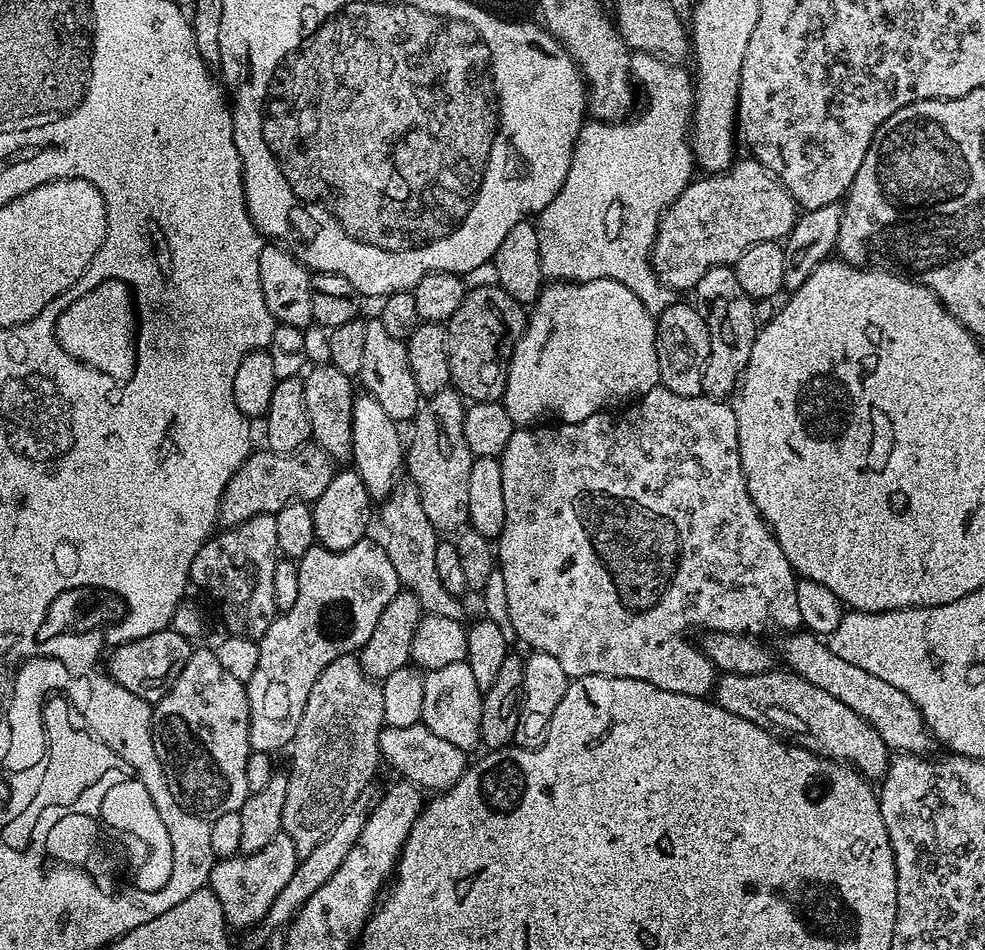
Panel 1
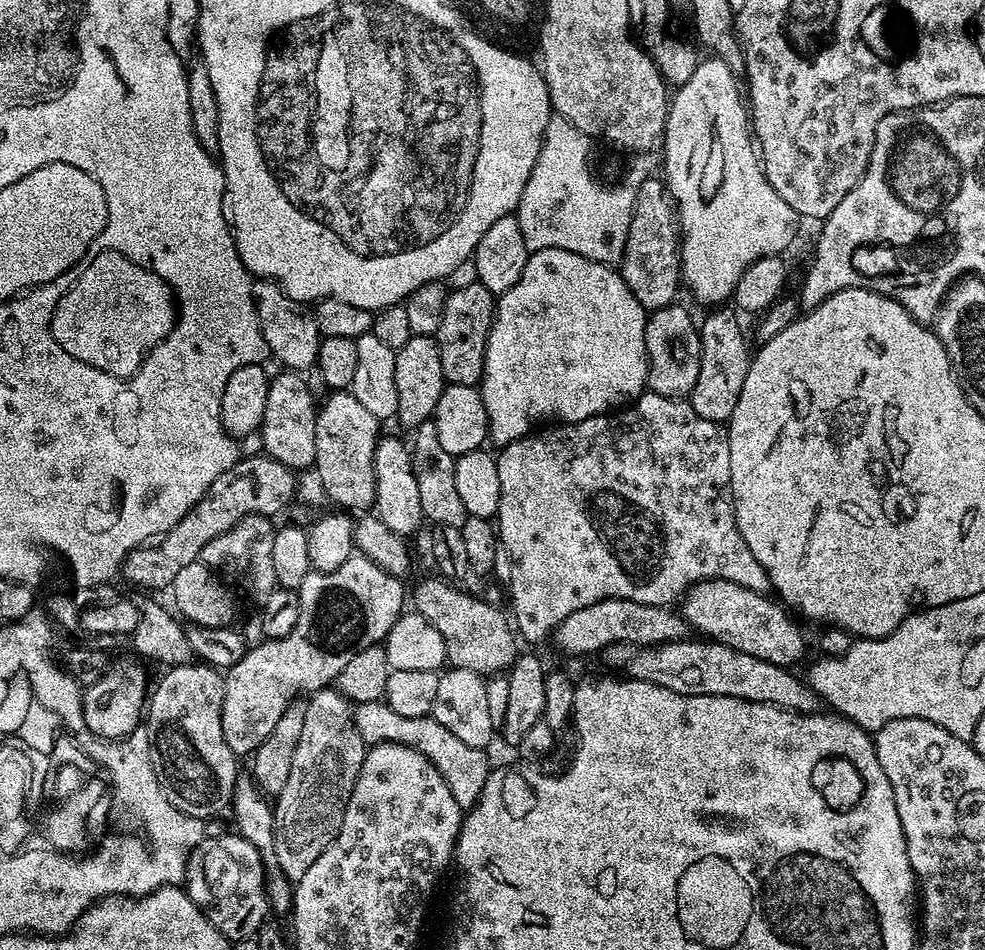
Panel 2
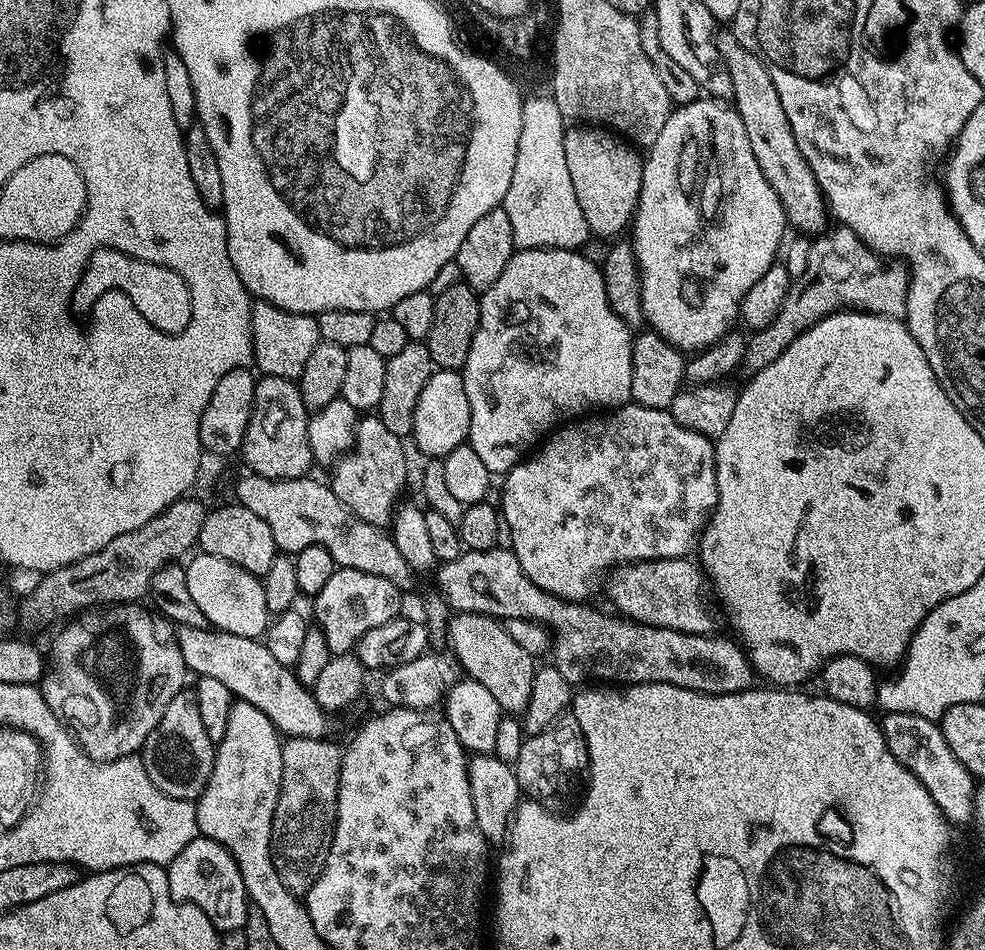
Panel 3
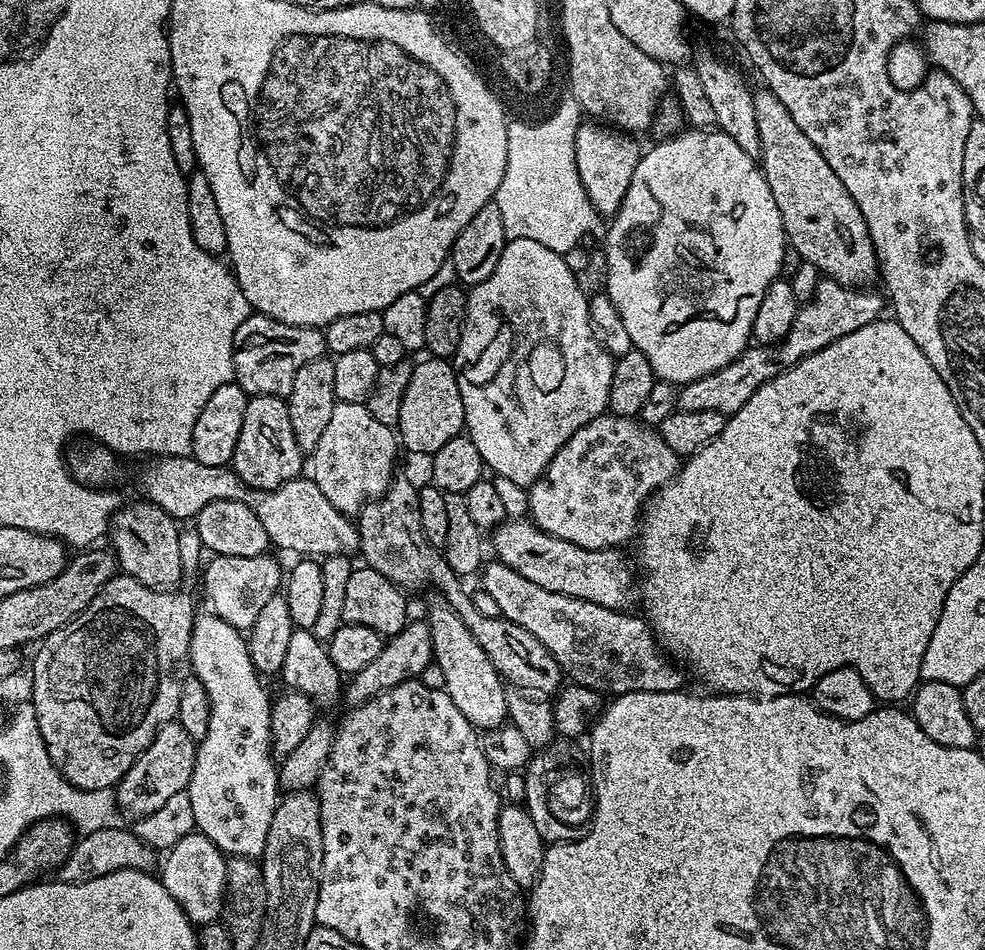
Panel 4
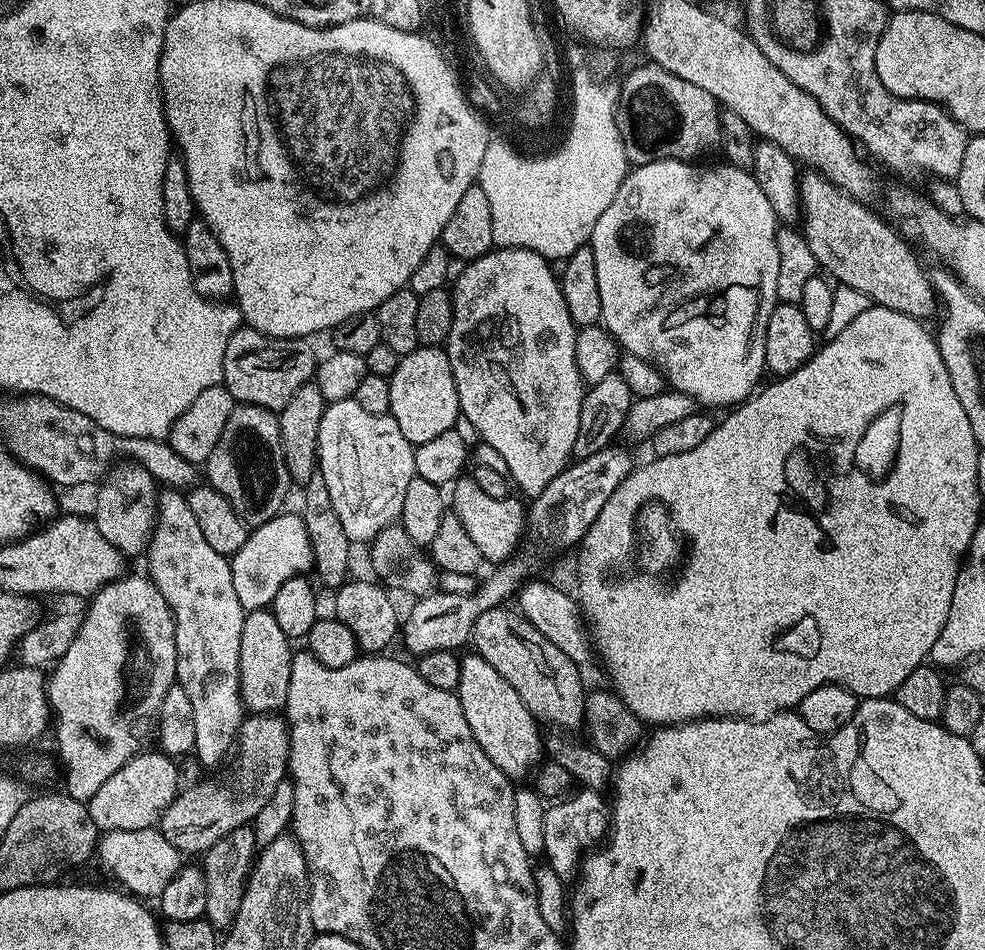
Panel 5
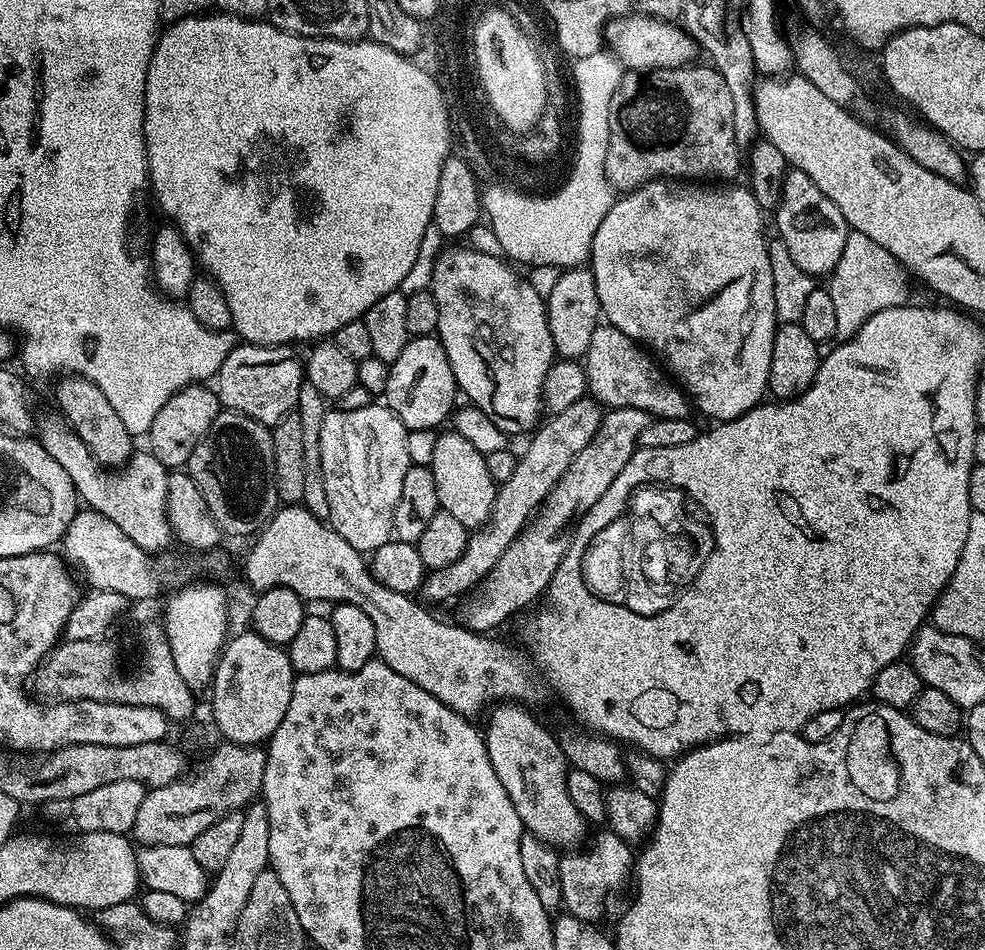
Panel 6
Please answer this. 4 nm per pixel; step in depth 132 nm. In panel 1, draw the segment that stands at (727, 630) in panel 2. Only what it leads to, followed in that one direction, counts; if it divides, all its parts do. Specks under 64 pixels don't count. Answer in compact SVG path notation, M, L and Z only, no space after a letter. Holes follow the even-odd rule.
M792 630L780 640L780 652L778 648L778 656L784 659L783 667L789 672L795 672L796 675L806 678L806 682L810 682L810 686L818 686L818 690L826 690L826 694L830 694L833 698L838 698L838 702L843 702L845 706L850 706L850 710L854 710L854 714L858 714L862 718L866 718L866 722L870 722L870 726L874 726L874 730L878 730L878 738L882 738L885 746L896 754L907 754L910 756L924 756L934 745L934 737L928 730L928 723L922 718L922 714L918 710L918 706L914 706L914 702L910 702L910 698L906 698L906 694L902 694L902 690L897 690L894 686L890 686L890 682L885 682L883 678L878 678L875 674L869 674L867 670L862 670L859 666L853 666L850 662L838 658L838 654L834 654L834 650L830 650L830 646L821 637L813 636L807 630Z

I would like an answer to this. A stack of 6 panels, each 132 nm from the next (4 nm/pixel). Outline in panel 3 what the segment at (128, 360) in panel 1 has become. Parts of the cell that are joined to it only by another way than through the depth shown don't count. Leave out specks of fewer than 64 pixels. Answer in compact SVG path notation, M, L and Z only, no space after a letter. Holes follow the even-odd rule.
M99 248L93 252L76 282L76 289L72 292L73 311L78 314L88 313L107 292L125 292L134 302L138 314L149 320L155 328L175 334L181 332L190 322L192 313L192 299L186 282L174 270L166 266L158 266L154 262L146 262L134 258L125 252L113 248Z

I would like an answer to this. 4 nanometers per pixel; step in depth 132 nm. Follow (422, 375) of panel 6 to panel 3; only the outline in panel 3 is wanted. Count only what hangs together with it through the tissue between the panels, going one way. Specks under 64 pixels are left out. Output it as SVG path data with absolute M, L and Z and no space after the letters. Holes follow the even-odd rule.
M450 368L433 371L426 386L422 386L418 406L414 406L411 443L416 443L417 450L425 452L428 458L443 458L450 454L450 450L467 441L469 430L470 398L466 398L463 375Z

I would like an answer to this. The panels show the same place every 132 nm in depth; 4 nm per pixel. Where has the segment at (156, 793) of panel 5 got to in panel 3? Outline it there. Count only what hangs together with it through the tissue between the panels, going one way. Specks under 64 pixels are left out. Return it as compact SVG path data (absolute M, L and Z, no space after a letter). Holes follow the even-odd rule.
M183 690L174 695L143 745L142 759L146 774L150 774L150 782L170 798L195 802L210 782L215 757L216 744L202 726L195 691Z

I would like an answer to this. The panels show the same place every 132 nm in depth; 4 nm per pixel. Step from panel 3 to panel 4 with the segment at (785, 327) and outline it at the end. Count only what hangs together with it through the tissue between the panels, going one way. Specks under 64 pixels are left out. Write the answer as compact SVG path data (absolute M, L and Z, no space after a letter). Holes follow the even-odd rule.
M821 278L812 297L797 307L794 326L778 346L749 346L734 362L722 366L722 370L714 370L714 374L706 374L683 385L678 392L679 411L718 410L718 414L725 418L733 416L742 410L742 406L746 406L746 402L750 402L753 394L758 394L758 390L766 386L766 382L778 378L778 374L792 368L799 360L881 319L883 312L880 311L886 308L885 297L881 293L880 297L878 293L868 291L872 290Z

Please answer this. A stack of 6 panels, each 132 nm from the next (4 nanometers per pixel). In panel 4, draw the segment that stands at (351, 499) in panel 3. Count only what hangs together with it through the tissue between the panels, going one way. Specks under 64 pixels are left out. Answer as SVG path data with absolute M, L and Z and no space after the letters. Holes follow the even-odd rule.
M393 479L392 485L377 500L369 500L358 513L360 529L359 555L364 556L363 563L369 568L378 570L382 578L390 578L409 593L420 592L433 584L441 592L443 603L453 608L466 622L470 634L478 638L478 646L486 650L486 658L500 671L501 677L509 685L530 690L542 690L545 694L559 693L562 687L560 663L522 626L505 620L498 615L486 618L478 614L475 599L464 589L465 581L457 576L446 562L443 551L429 542L422 530L422 518L418 514L417 485L408 480Z

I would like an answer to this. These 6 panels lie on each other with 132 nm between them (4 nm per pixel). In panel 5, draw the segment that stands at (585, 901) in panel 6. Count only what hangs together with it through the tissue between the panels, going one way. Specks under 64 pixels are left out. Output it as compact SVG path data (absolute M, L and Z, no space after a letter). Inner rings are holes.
M592 788L573 791L545 807L543 859L552 867L554 874L558 874L566 882L571 881L577 875L582 857L605 839L609 828L609 801Z

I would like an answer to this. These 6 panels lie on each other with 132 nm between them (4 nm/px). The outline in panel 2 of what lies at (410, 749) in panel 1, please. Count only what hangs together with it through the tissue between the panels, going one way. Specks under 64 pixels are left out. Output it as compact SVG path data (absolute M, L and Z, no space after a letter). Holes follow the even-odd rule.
M383 700L355 705L354 719L358 734L362 734L365 745L401 744L402 746L410 746L414 750L418 750L418 754L430 758L430 762L438 770L438 774L442 774L446 786L450 786L450 794L454 794L454 802L458 802L461 810L473 808L478 802L490 771L487 756L489 753L485 749L466 746L466 742L462 742L455 734L450 734L450 730L446 730L446 726L442 726L442 722L438 722L431 714L418 718L406 718L402 714L394 714L394 710L390 710L390 706L385 704Z

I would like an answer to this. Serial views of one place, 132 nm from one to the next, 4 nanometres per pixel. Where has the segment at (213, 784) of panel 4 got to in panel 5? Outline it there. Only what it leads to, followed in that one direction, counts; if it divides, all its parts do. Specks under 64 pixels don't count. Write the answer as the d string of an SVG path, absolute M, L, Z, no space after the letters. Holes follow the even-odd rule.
M164 490L159 493L158 519L156 527L152 530L152 540L146 549L147 556L148 570L146 570L146 576L152 580L154 586L161 591L162 596L169 603L169 608L173 612L173 622L176 623L177 670L175 683L182 690L186 690L186 698L190 698L190 706L194 706L194 742L196 743L194 756L197 756L206 767L212 768L215 764L223 762L224 755L228 751L228 755L233 751L236 736L240 733L240 723L246 715L244 700L240 697L240 647L242 646L242 622L246 609L242 606L242 602L238 602L238 594L234 594L232 565L229 557L218 554L218 550L214 550L214 546L210 546L210 542L206 542L206 538L202 534L202 526L198 526L198 518L194 518L194 514L190 511L188 497L181 491Z

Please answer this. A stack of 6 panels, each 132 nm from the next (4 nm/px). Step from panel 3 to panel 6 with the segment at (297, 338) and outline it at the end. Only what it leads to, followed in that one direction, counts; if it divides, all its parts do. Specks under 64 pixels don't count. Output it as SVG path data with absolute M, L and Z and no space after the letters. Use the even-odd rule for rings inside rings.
M237 343L214 377L214 391L220 399L221 409L237 412L265 426L275 426L280 420L285 420L296 407L298 390L306 372L301 357L299 360L298 357L292 356L292 351L293 349L288 346Z

